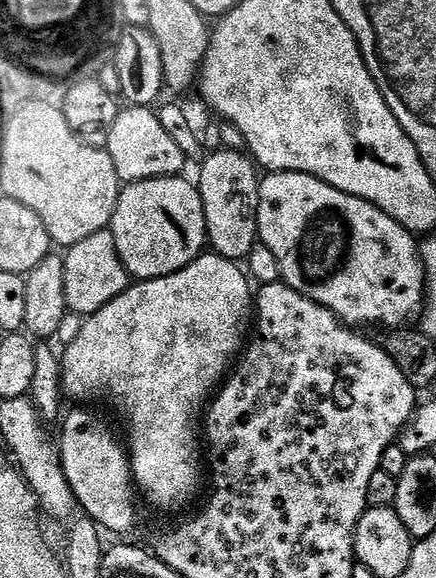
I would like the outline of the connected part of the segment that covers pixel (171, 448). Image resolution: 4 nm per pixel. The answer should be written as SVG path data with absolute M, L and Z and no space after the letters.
M210 251L205 255L198 257L191 265L184 267L180 271L176 271L172 275L167 277L161 277L160 279L152 279L151 281L138 281L137 283L131 284L127 289L120 294L116 299L112 299L112 303L108 303L100 311L89 314L85 318L86 321L78 329L78 334L70 341L70 346L66 349L66 354L63 352L61 354L61 365L62 365L62 387L67 398L70 397L83 397L86 401L103 401L106 405L114 405L114 409L123 417L124 420L130 424L130 445L128 441L128 456L130 458L130 474L134 476L134 484L136 486L137 492L141 494L144 498L146 496L146 501L150 505L155 505L158 509L163 509L164 512L170 513L173 509L182 509L190 500L194 497L194 492L198 489L198 476L203 476L204 473L204 441L200 436L200 426L204 421L204 406L215 396L216 390L223 384L224 378L231 372L232 366L235 364L236 358L243 352L244 340L242 341L242 336L246 333L246 320L251 320L252 317L252 289L250 293L250 285L252 286L252 281L249 276L244 272L243 266L237 261L229 261L227 257L220 257L217 253Z

